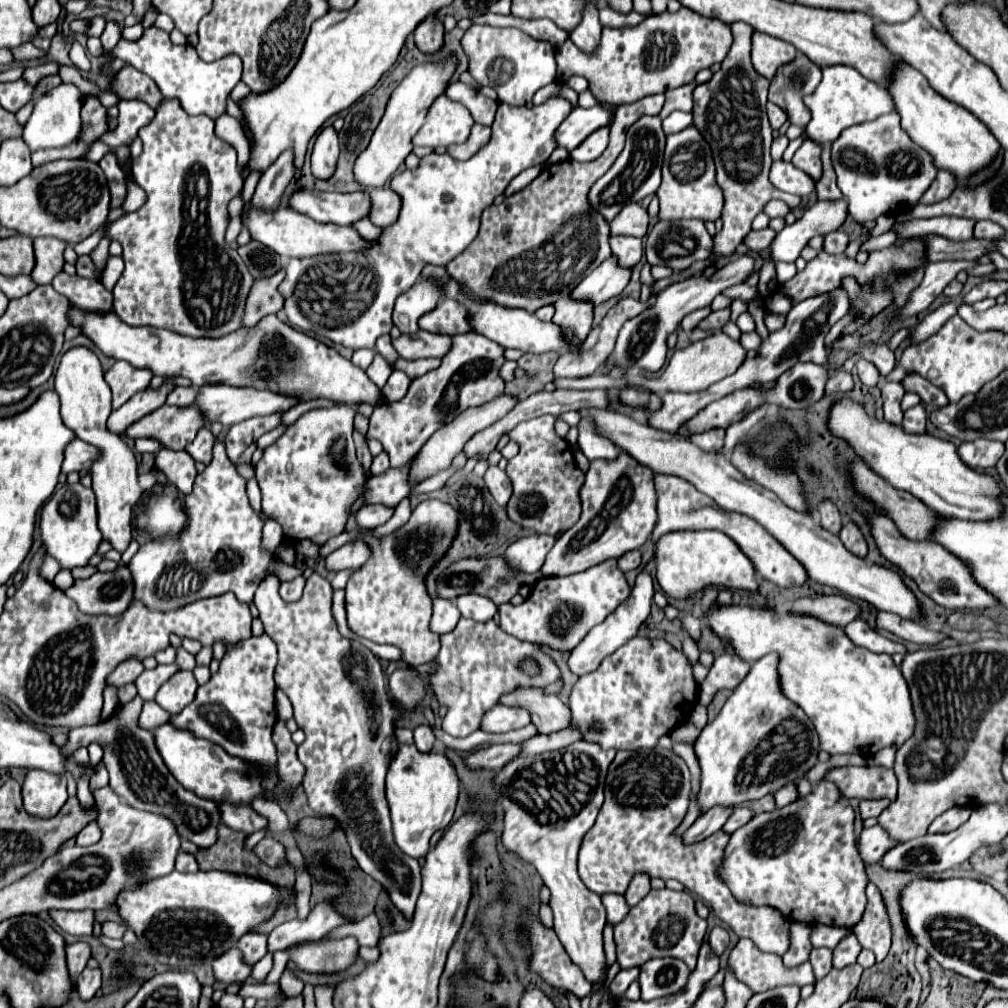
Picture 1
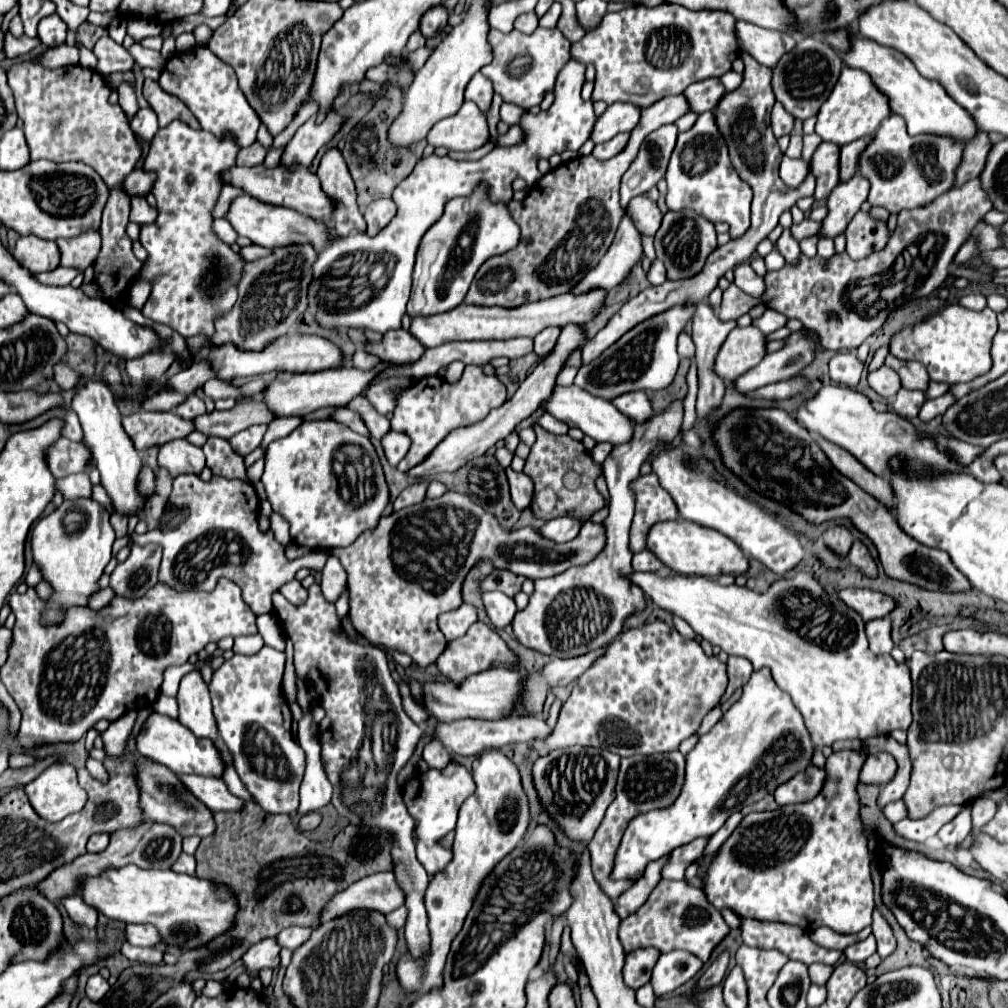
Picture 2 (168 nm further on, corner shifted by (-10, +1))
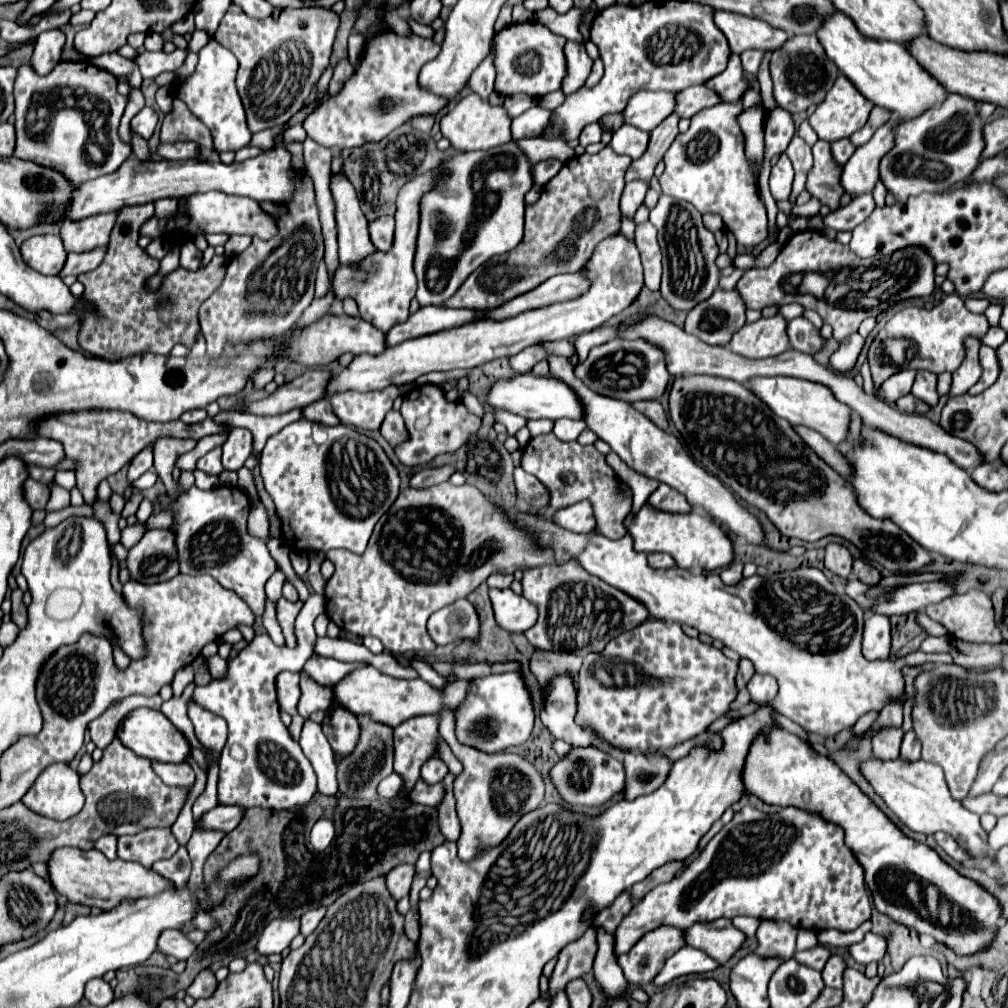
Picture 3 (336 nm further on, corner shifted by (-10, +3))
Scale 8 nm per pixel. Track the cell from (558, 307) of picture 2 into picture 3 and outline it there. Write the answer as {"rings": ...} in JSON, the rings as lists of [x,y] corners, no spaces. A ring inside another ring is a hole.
{"rings":[[[423,306],[415,314],[411,314],[407,322],[397,324],[387,332],[387,346],[397,346],[415,336],[425,336],[425,334],[433,334],[445,328],[455,328],[455,326],[473,322],[473,316],[477,316],[477,310]]]}

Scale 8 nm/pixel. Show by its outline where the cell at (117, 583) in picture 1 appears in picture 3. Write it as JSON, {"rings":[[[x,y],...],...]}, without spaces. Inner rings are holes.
{"rings":[[[149,530],[129,550],[127,570],[131,580],[157,584],[179,574],[175,536],[171,530]],[[169,558],[169,560],[167,560]]]}

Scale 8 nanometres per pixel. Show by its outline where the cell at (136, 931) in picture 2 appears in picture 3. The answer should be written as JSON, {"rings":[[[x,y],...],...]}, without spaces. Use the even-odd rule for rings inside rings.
{"rings":[[[165,930],[157,938],[157,948],[165,954],[171,954],[179,960],[187,960],[195,952],[195,944],[191,944],[181,930]]]}

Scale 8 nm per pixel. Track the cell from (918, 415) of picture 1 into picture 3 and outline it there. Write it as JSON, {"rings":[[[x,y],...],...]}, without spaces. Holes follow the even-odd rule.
{"rings":[[[967,338],[965,340],[965,348],[967,348],[967,356],[963,360],[963,364],[953,372],[953,384],[949,390],[949,396],[961,396],[969,390],[969,386],[973,386],[979,378],[981,378],[981,364],[979,364],[979,340],[975,338]]]}

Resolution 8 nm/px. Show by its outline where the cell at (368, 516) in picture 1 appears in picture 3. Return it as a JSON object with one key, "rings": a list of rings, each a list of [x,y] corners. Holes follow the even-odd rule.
{"rings":[[[451,464],[449,466],[441,466],[441,468],[423,468],[423,470],[413,474],[409,486],[411,488],[431,488],[435,484],[447,482],[453,472],[455,472],[455,468]]]}

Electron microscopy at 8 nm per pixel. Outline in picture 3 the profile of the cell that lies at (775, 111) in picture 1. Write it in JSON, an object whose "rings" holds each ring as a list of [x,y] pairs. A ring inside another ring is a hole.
{"rings":[[[779,106],[771,110],[765,122],[765,164],[769,164],[775,154],[785,152],[793,136],[795,136],[795,122],[791,114]]]}

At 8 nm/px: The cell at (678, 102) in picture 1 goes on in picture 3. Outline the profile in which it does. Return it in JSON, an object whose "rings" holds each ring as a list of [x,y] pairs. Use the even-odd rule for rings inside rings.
{"rings":[[[731,54],[729,66],[725,68],[725,72],[707,80],[705,86],[715,90],[721,96],[723,102],[737,102],[741,98],[741,94],[745,92],[745,88],[747,88],[747,82],[743,80],[743,70],[741,70],[739,56]]]}

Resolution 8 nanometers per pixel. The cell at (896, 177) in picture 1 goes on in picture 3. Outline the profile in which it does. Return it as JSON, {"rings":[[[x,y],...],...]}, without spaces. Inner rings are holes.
{"rings":[[[949,94],[941,106],[927,110],[919,118],[897,124],[893,132],[895,146],[881,158],[881,164],[879,164],[879,176],[887,192],[893,194],[897,202],[905,202],[909,196],[919,196],[923,192],[931,192],[931,194],[945,192],[955,182],[969,178],[975,166],[979,164],[979,156],[985,148],[981,128],[983,128],[983,120],[977,114],[975,102],[965,96],[957,96],[957,94]]]}

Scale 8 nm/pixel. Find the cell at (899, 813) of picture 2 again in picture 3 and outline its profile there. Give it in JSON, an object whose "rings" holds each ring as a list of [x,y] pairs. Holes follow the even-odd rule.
{"rings":[[[871,758],[861,766],[865,778],[871,782],[875,792],[885,800],[885,804],[897,814],[897,818],[915,832],[935,834],[939,830],[951,834],[971,858],[989,858],[991,852],[987,848],[987,832],[983,830],[979,816],[965,810],[961,802],[953,800],[949,788],[943,778],[943,770],[937,764],[917,760],[913,764],[903,760],[881,762]]]}

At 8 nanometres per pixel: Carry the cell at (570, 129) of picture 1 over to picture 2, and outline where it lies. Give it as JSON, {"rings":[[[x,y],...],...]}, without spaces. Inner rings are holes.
{"rings":[[[615,102],[607,108],[607,112],[597,118],[591,140],[593,142],[607,142],[619,132],[631,132],[641,118],[641,108],[631,102]]]}

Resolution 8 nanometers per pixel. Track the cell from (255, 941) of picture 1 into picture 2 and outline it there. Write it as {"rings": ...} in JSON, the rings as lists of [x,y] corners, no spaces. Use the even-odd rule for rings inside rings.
{"rings":[[[289,926],[289,928],[285,928],[285,930],[277,936],[277,940],[281,942],[281,946],[295,950],[295,948],[299,948],[303,942],[307,942],[307,940],[309,940],[311,932],[313,932],[311,928],[303,928],[303,926]]]}

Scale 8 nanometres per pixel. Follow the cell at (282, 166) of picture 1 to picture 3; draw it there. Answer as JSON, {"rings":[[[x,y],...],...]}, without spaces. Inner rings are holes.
{"rings":[[[395,32],[375,36],[365,44],[361,66],[343,86],[343,90],[305,118],[303,128],[307,136],[319,146],[339,152],[343,148],[381,140],[411,116],[439,112],[445,106],[445,98],[433,96],[431,92],[421,90],[417,84],[421,66],[433,60],[437,54],[439,44],[421,36],[403,38]]]}

